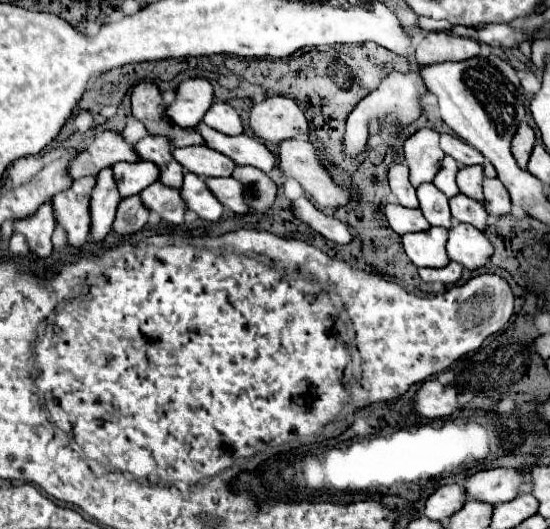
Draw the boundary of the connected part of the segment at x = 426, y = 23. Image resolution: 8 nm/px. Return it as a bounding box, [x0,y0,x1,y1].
[420,16,454,30]

